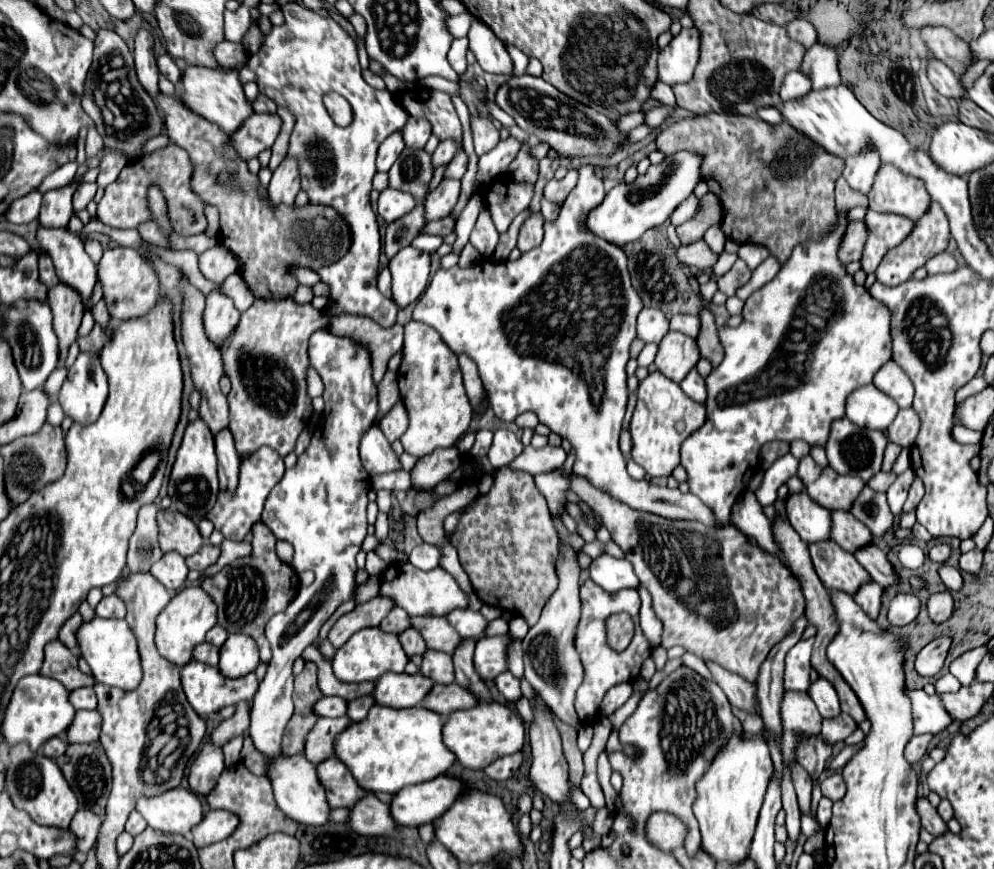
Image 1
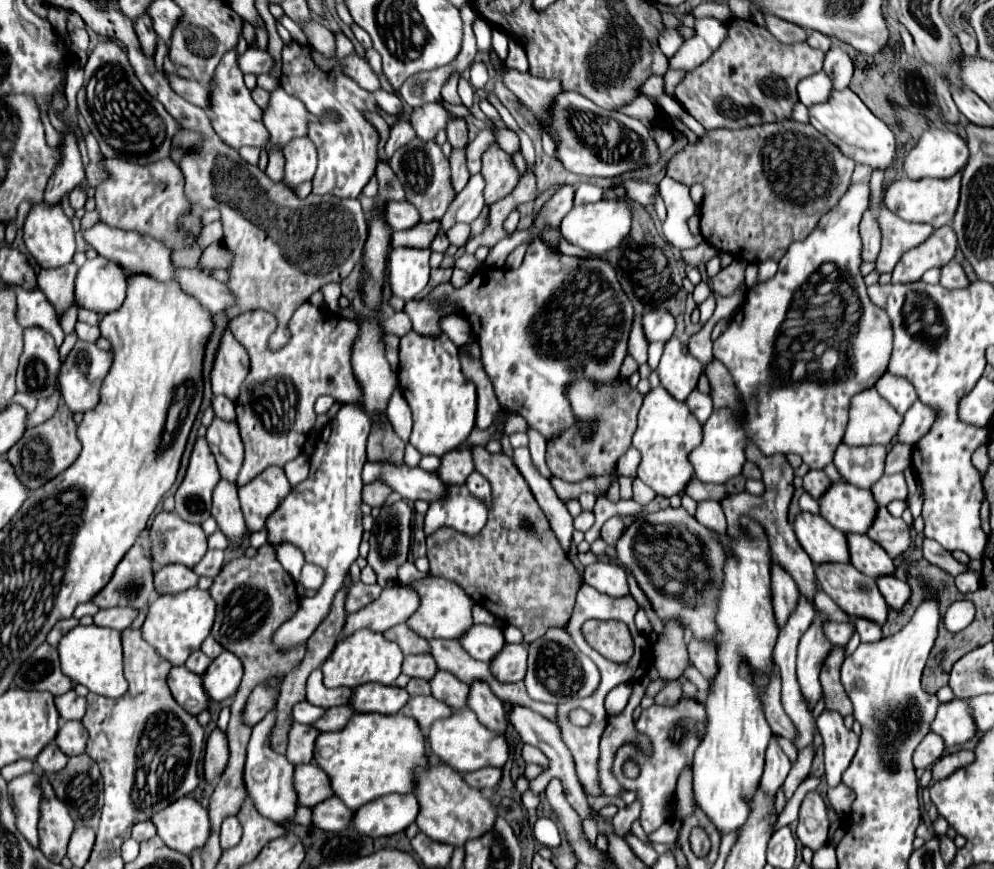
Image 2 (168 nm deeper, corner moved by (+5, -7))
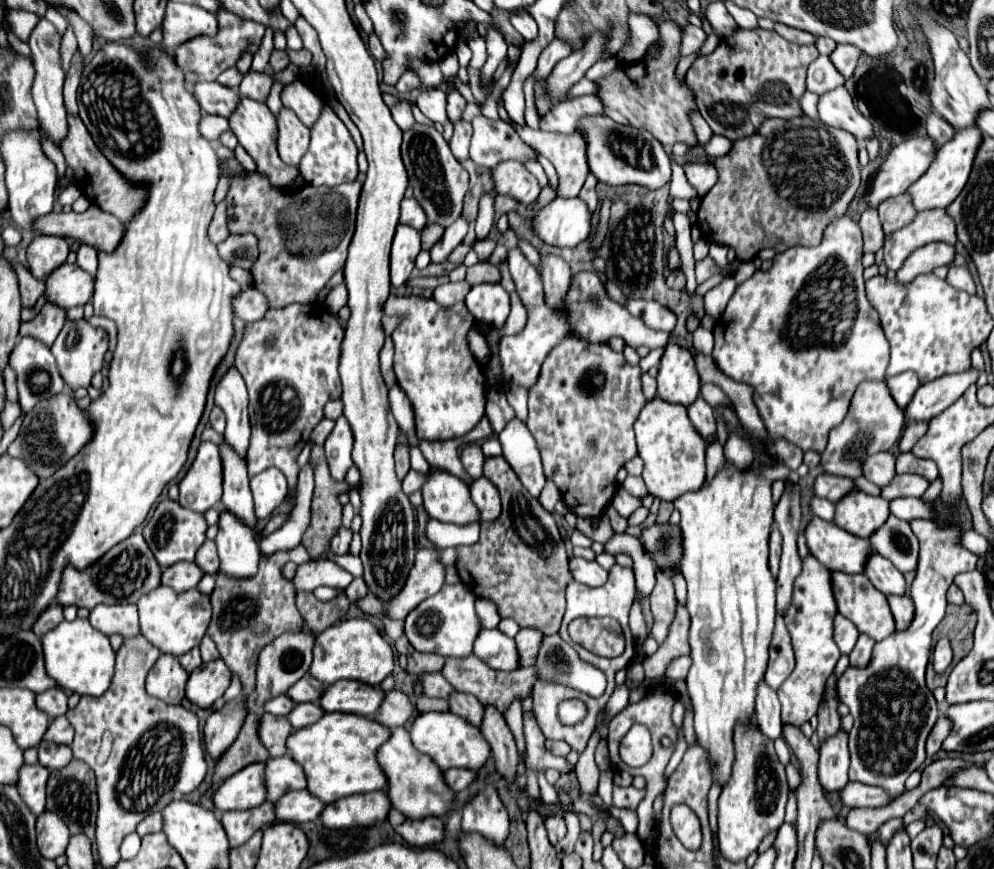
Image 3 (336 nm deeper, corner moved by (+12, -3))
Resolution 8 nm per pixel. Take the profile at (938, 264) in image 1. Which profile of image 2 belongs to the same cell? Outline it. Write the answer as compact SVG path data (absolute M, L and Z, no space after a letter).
M952 260L950 264L946 264L946 268L942 268L940 284L944 288L966 288L970 284L970 280L966 278L962 266L956 260Z

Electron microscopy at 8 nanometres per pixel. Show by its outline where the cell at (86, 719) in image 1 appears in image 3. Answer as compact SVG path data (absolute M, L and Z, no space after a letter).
M59 716L59 718L51 720L51 724L49 724L43 738L49 740L49 742L55 742L55 744L69 746L71 740L73 740L73 728L71 728L71 724L69 724L69 720L65 716Z

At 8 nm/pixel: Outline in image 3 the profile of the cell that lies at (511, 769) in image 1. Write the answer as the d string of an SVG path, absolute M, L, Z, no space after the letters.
M451 768L451 770L443 772L443 776L445 776L445 782L451 786L451 790L455 790L455 792L465 790L477 778L477 774L467 768Z

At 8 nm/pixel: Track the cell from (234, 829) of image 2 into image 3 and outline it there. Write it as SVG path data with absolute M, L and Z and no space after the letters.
M265 802L251 810L229 810L223 812L221 824L227 832L227 840L231 848L237 848L239 844L245 844L259 828L269 826L275 822L275 804Z

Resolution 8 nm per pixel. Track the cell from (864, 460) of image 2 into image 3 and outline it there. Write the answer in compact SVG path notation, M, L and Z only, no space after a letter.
M877 452L863 462L863 476L877 486L885 486L895 476L895 456L891 452Z

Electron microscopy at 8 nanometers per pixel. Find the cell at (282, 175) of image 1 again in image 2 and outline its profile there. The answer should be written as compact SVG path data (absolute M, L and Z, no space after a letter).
M294 138L284 146L286 168L284 168L284 182L294 188L300 182L312 180L316 172L316 146L314 142L304 138Z

